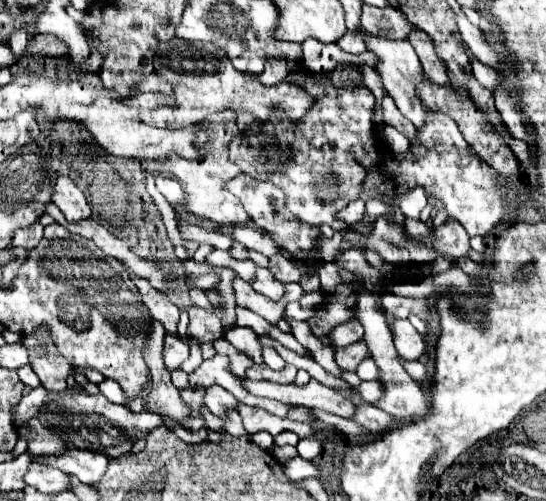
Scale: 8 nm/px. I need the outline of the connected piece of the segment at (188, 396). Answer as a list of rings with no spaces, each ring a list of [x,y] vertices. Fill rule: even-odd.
[[[197,386],[183,389],[180,392],[181,399],[190,409],[190,415],[194,415],[191,417],[199,415],[199,409],[203,404],[204,395],[205,389]]]

